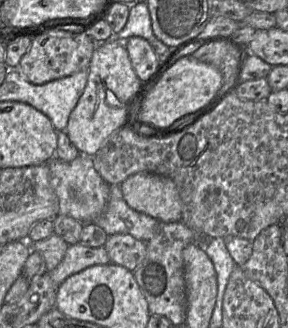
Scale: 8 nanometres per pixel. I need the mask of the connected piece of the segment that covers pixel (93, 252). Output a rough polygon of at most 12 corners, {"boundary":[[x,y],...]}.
{"boundary":[[68,246],[49,274],[58,287],[87,267],[109,263],[104,246]]}

